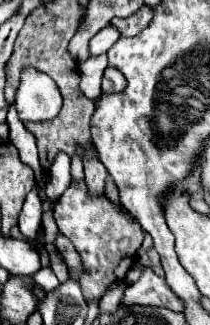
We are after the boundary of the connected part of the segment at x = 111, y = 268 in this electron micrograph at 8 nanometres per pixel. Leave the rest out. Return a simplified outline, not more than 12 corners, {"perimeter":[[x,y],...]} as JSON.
{"perimeter":[[70,182],[54,208],[100,298],[136,262],[138,220],[106,194]]}

